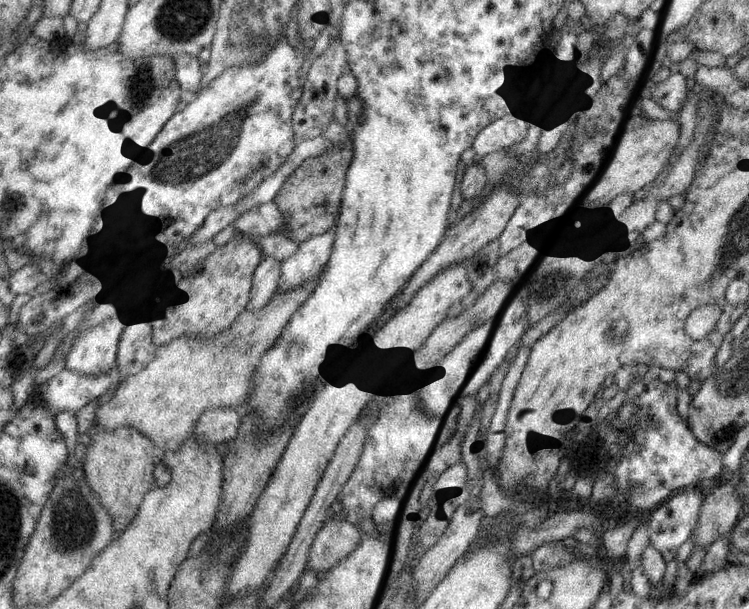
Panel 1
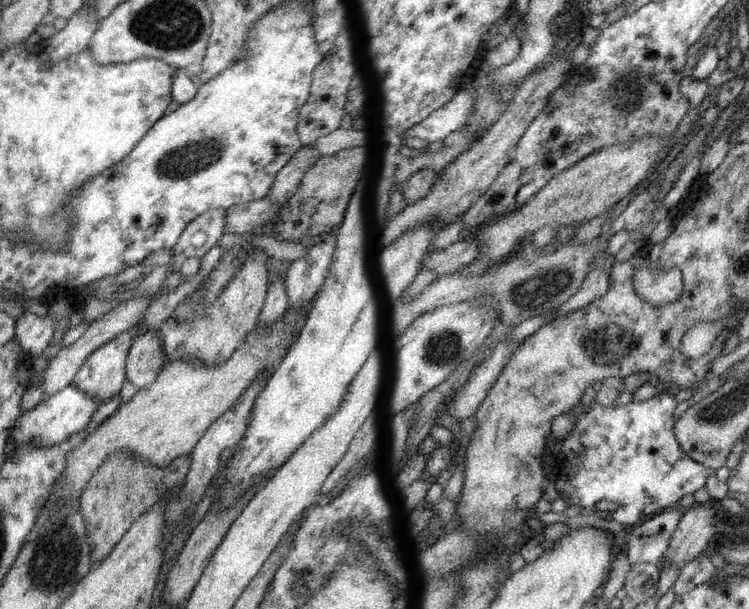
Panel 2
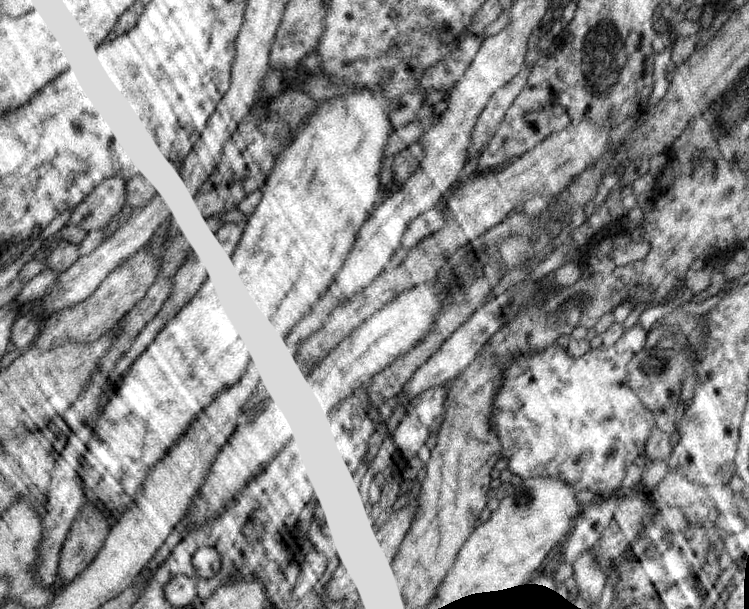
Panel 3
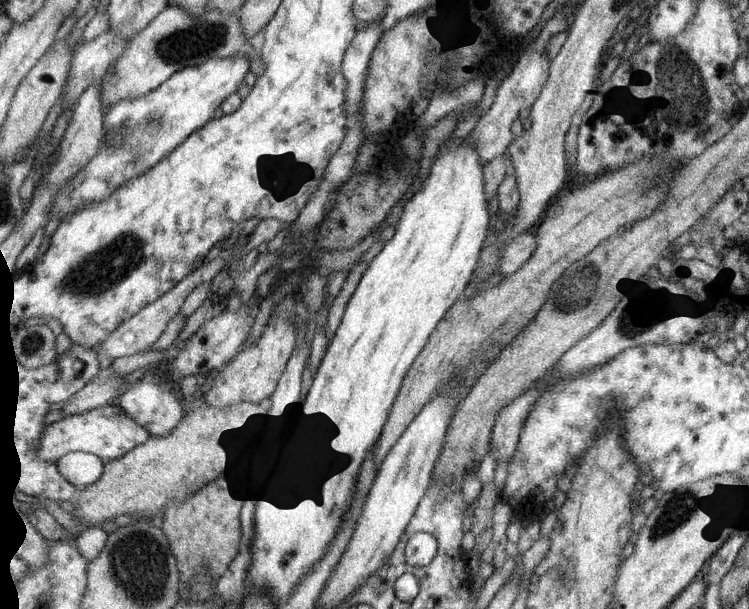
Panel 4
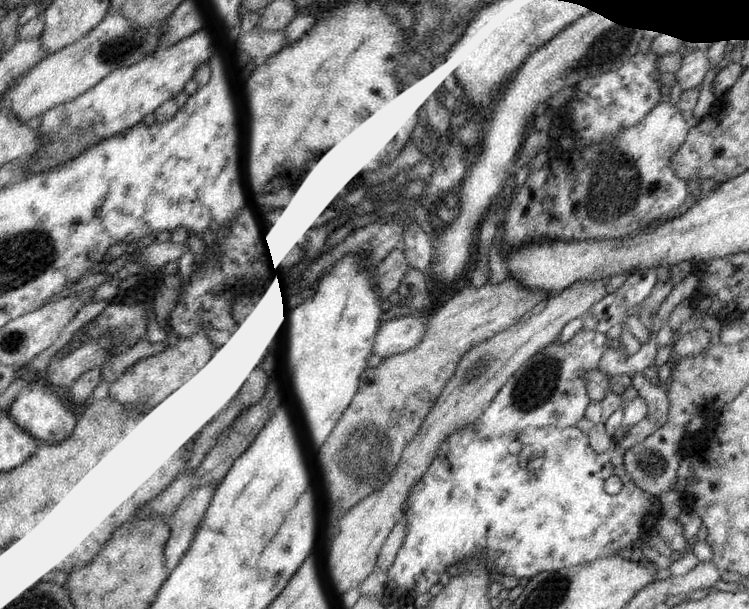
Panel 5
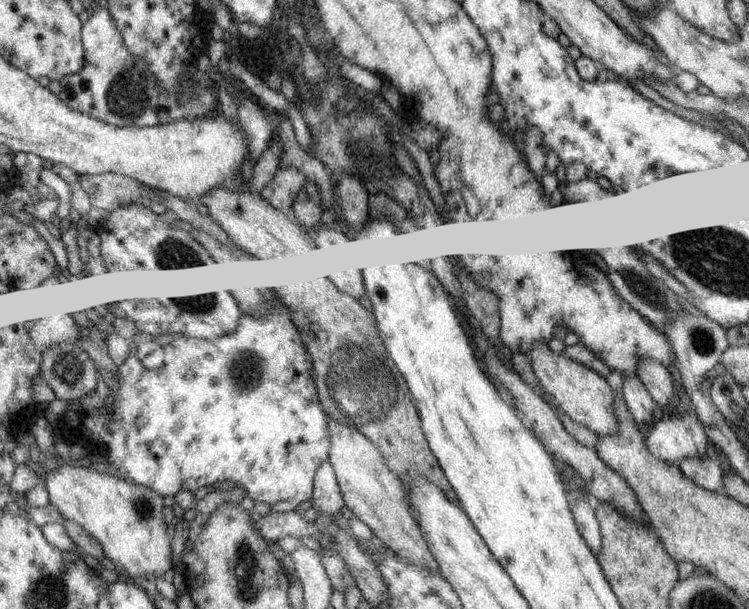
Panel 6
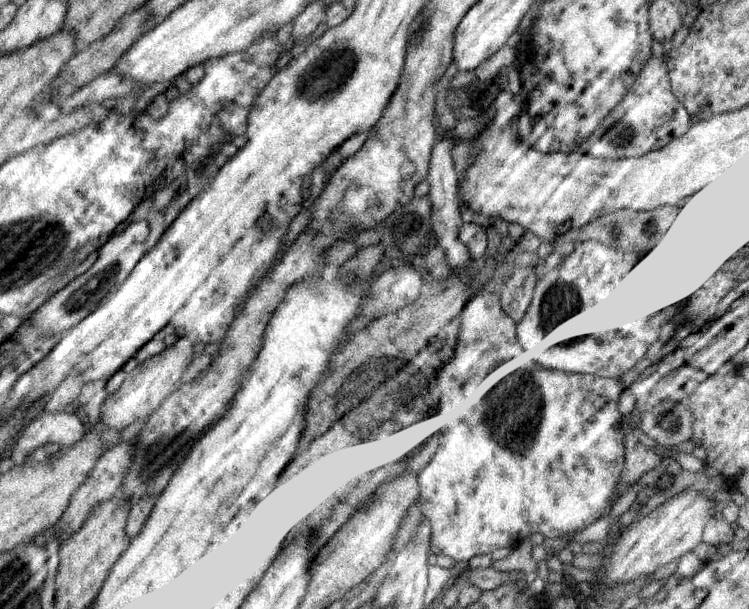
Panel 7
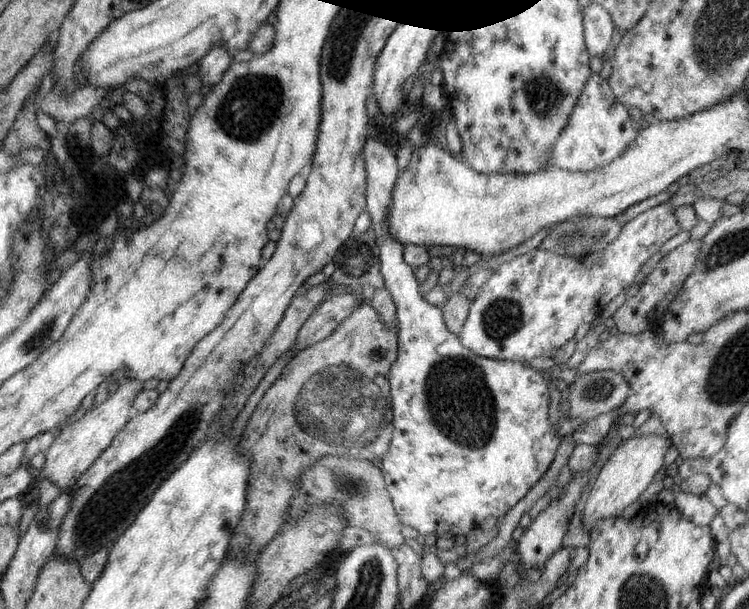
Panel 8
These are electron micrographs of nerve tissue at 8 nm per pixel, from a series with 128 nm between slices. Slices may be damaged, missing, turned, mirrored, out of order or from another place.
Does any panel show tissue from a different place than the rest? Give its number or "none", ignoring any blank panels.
none

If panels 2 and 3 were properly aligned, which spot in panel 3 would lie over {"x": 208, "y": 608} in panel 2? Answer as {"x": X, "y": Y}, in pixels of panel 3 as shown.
{"x": 116, "y": 564}

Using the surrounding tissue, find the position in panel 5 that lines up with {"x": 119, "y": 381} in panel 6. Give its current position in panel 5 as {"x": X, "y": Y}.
{"x": 593, "y": 473}

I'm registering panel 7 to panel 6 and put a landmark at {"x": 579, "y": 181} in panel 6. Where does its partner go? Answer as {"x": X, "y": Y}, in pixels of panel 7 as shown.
{"x": 154, "y": 218}

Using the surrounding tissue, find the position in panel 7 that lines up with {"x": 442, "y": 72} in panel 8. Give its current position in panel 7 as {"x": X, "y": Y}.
{"x": 509, "y": 67}

